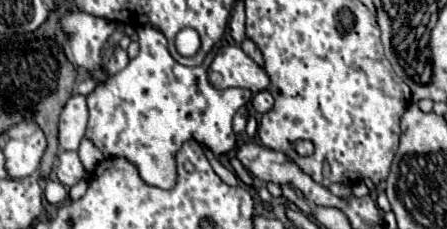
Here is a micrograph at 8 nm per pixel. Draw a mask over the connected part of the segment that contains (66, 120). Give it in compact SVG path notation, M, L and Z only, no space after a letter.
M73 95L67 101L59 123L59 147L63 151L77 151L79 141L85 135L87 119L89 119L89 109L85 97Z

